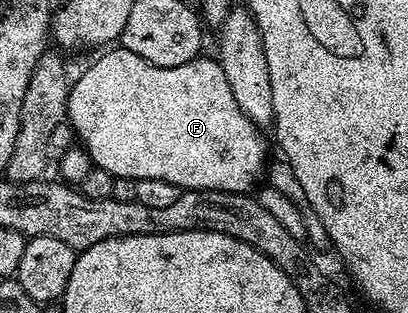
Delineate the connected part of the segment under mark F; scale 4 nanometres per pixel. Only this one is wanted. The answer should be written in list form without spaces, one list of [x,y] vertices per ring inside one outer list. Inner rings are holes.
[[[122,46],[101,54],[105,53],[78,79],[76,76],[69,88],[67,123],[82,139],[93,167],[101,167],[118,179],[159,177],[159,181],[171,181],[187,191],[254,190],[253,182],[265,167],[264,134],[239,109],[216,58],[198,57],[178,67],[156,67]]]

